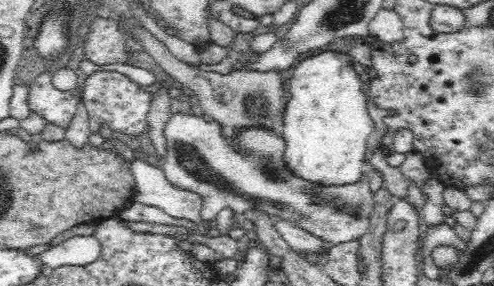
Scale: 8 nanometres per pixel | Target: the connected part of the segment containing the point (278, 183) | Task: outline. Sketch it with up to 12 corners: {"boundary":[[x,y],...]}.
{"boundary":[[171,113],[168,182],[214,206],[259,210],[322,241],[355,241],[375,208],[365,173],[318,183],[264,127],[254,156],[220,121]]}

